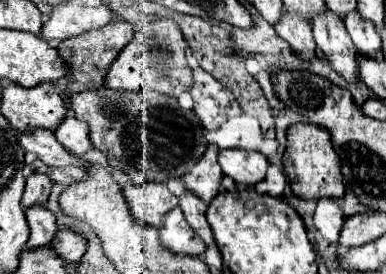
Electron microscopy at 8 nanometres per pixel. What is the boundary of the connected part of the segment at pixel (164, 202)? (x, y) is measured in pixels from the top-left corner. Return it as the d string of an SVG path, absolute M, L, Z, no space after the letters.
M131 181L121 186L133 218L145 226L159 226L165 212L179 206L179 198L167 188L167 184L145 182L133 186Z

